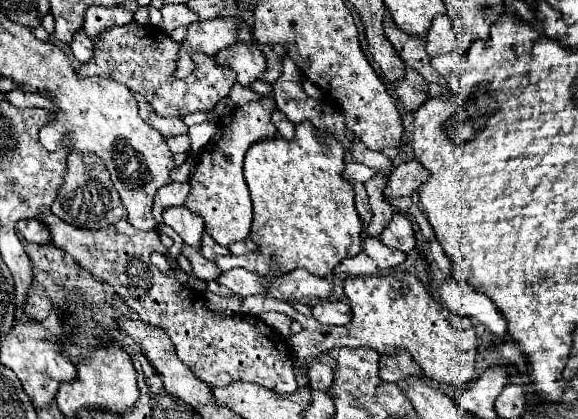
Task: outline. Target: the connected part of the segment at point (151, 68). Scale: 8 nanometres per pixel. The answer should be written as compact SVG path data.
M132 21L122 27L112 27L108 29L108 33L96 37L94 59L92 63L88 61L78 67L78 77L110 77L126 85L130 91L142 93L152 103L154 111L162 117L184 117L188 113L212 109L220 99L224 99L230 93L236 81L236 73L232 69L218 67L214 63L214 57L194 55L194 61L198 65L196 73L188 75L186 79L176 79L176 53L178 43L174 43L162 29Z

